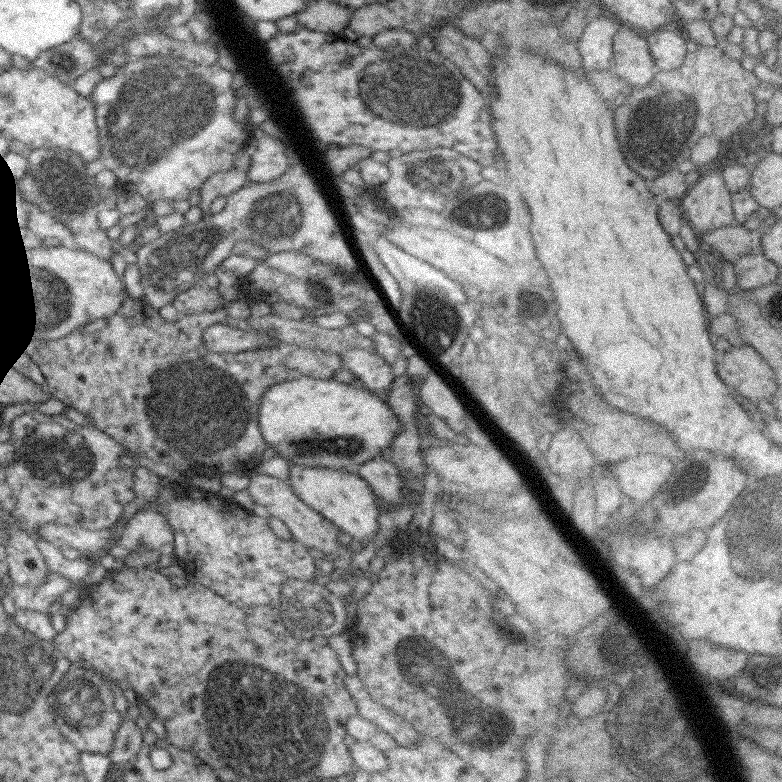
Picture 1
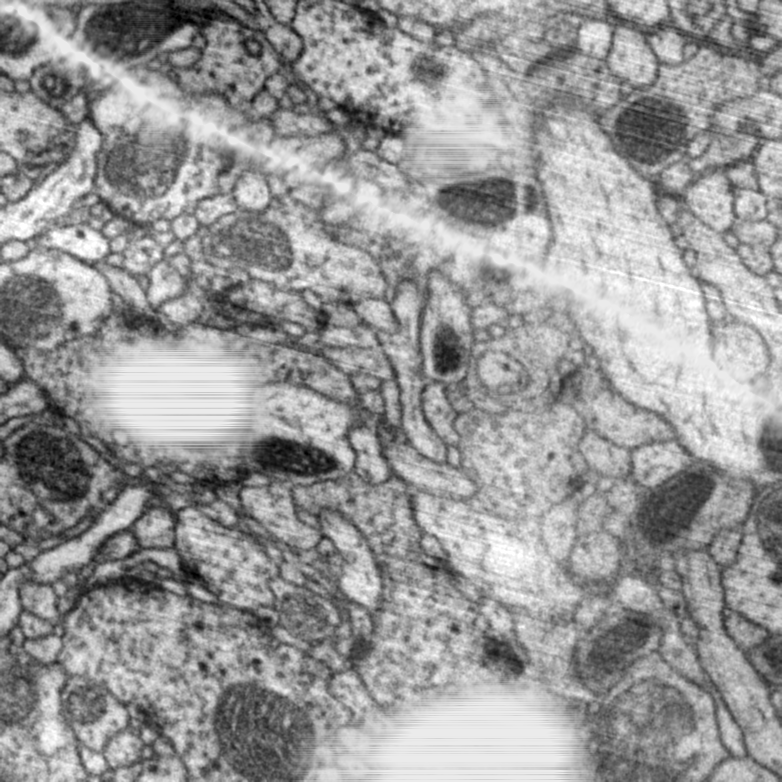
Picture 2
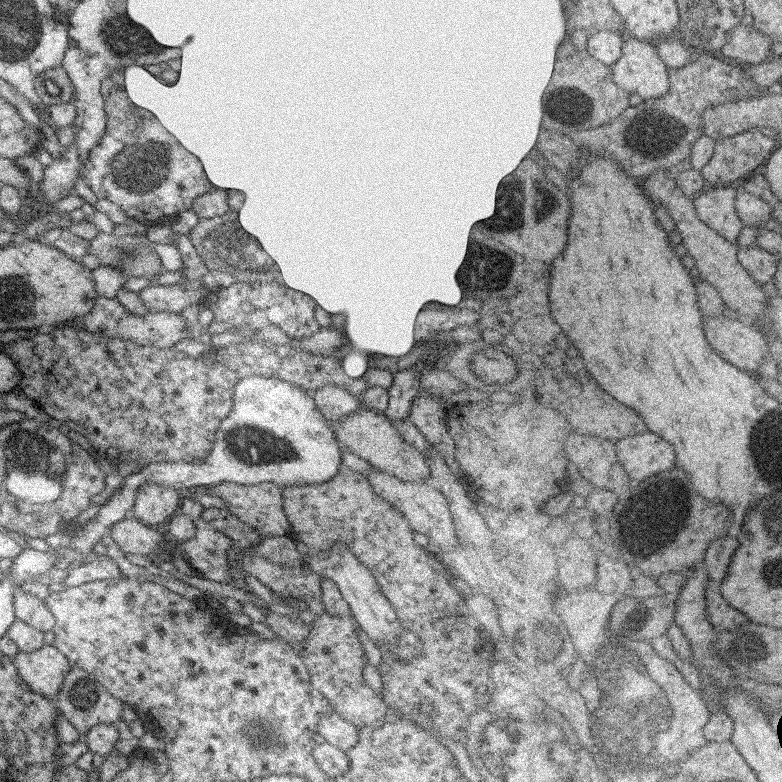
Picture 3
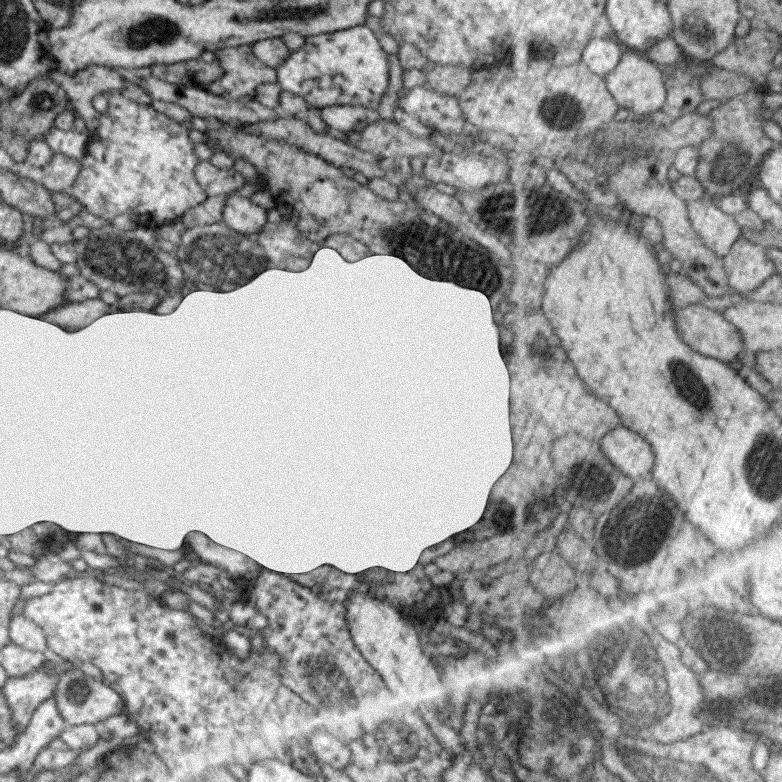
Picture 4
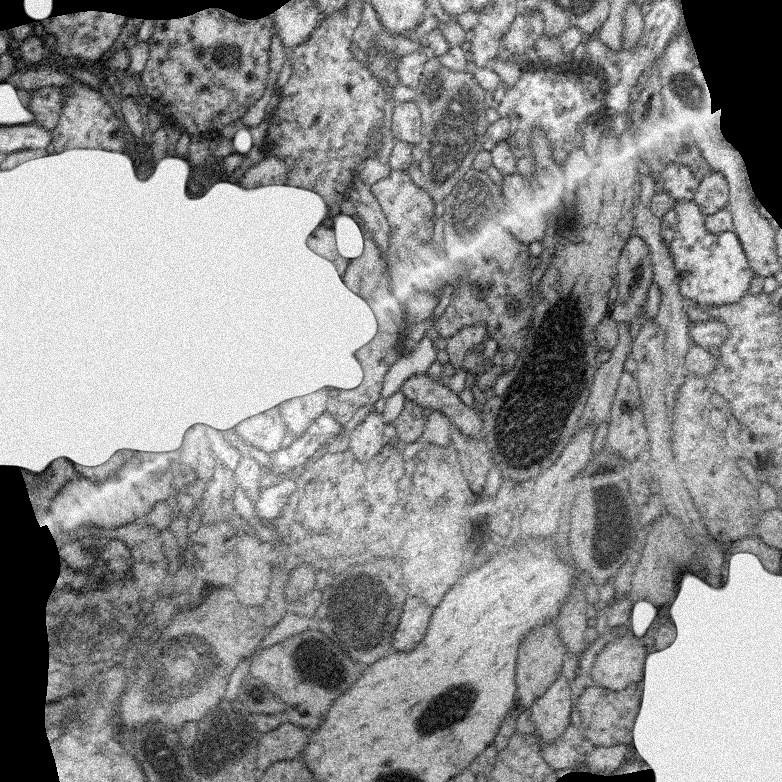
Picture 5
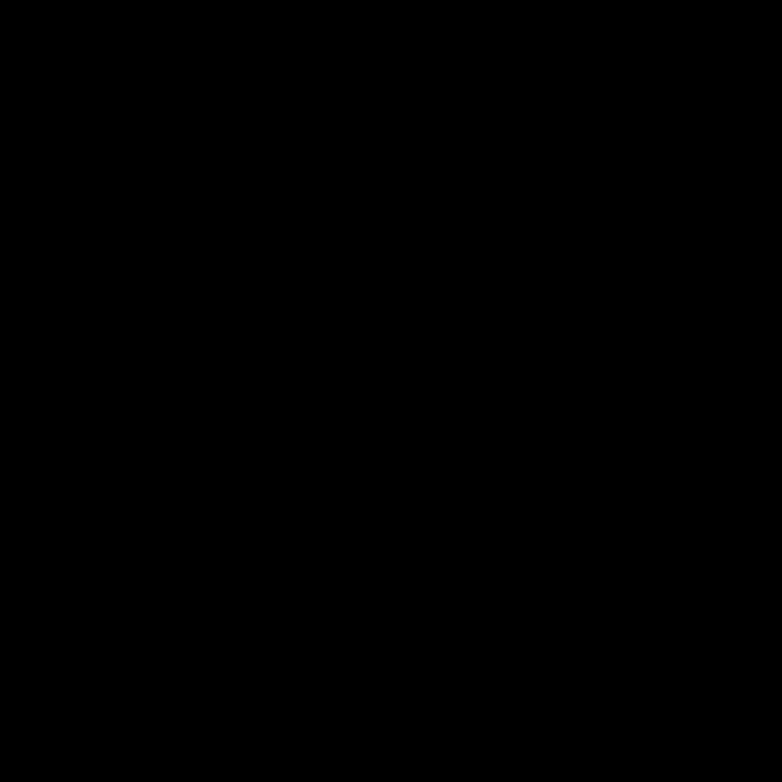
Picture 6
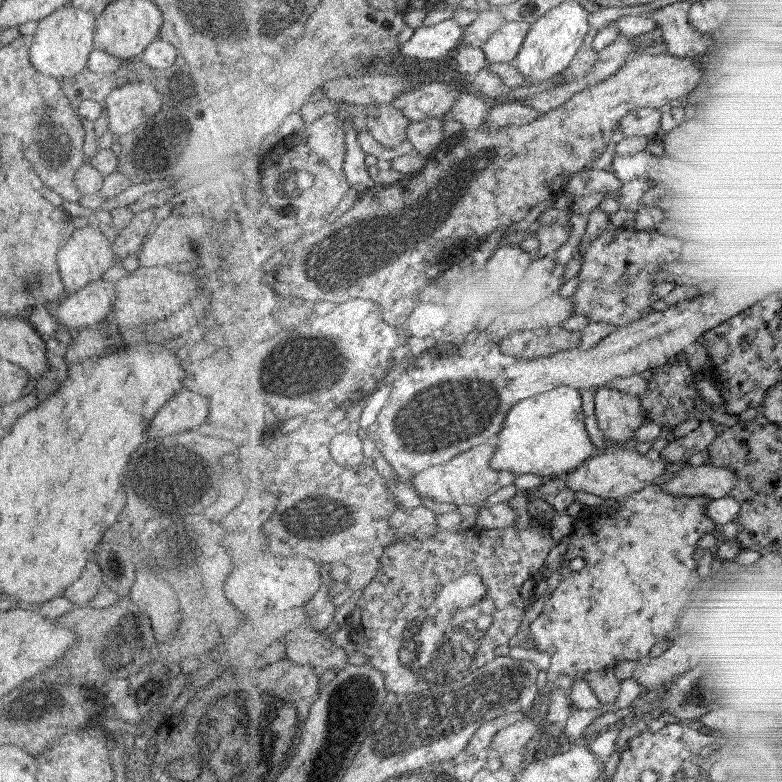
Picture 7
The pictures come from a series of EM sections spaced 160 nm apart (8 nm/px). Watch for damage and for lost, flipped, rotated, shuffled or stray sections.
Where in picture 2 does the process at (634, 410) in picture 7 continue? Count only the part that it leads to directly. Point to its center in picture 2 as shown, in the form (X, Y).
(154, 530)

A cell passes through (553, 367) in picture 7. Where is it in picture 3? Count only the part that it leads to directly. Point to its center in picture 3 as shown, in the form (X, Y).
(369, 434)

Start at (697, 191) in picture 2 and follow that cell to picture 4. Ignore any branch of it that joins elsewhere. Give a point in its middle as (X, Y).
(720, 232)

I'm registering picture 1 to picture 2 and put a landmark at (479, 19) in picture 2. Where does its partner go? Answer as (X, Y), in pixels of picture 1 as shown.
(471, 35)

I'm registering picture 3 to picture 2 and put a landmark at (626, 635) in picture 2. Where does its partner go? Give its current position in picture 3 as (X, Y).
(618, 630)

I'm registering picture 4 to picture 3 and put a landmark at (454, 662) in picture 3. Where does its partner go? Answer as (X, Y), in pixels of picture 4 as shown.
(446, 667)

